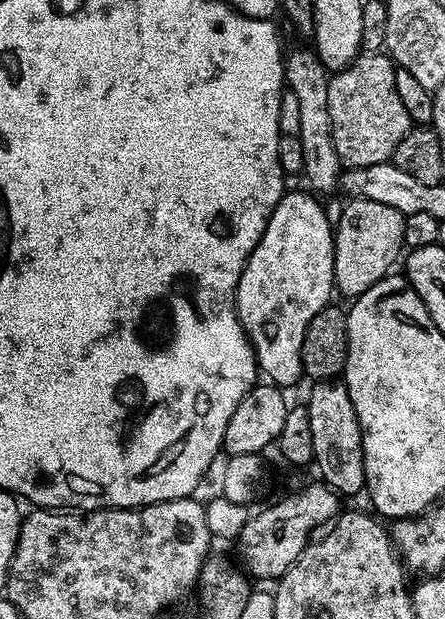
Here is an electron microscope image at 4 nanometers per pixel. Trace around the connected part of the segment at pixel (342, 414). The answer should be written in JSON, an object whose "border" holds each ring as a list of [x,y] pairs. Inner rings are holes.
{"border":[[[345,380],[319,381],[311,384],[310,398],[304,401],[308,411],[308,419],[312,419],[312,447],[314,448],[313,464],[318,465],[318,473],[323,482],[335,493],[362,493],[366,488],[366,472],[364,471],[364,455],[362,454],[362,428],[356,419],[356,411],[352,407],[352,399],[348,395]]]}

